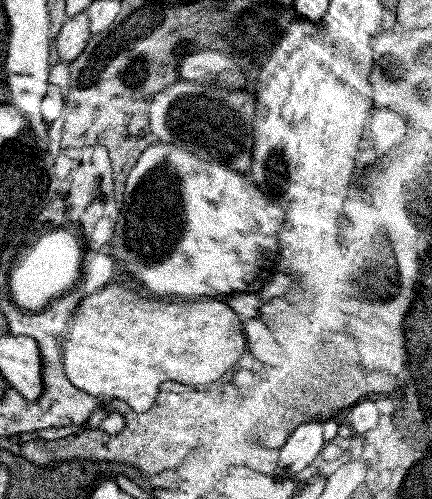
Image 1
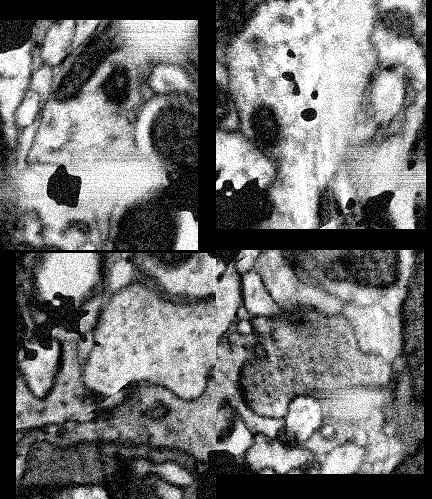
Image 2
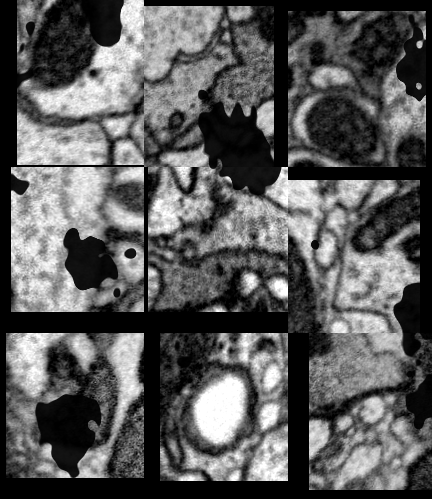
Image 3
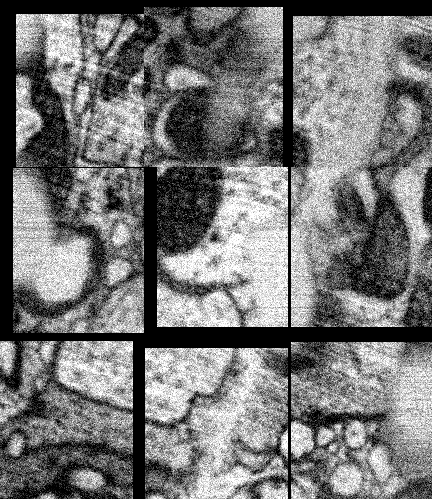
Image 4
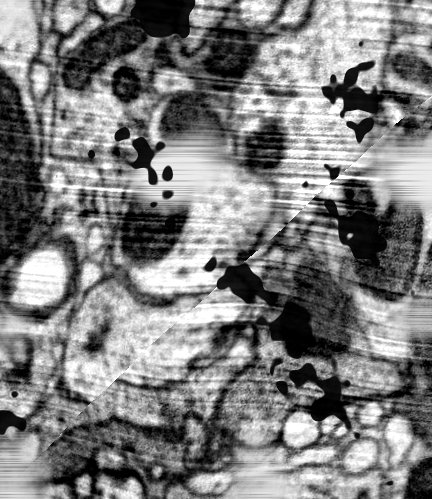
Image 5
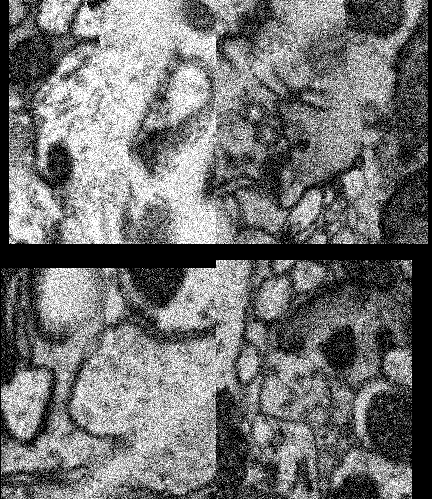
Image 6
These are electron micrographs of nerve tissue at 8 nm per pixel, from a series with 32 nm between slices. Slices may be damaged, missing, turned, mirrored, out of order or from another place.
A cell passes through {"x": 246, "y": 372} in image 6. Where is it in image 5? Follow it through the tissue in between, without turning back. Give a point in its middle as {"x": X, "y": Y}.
{"x": 41, "y": 75}

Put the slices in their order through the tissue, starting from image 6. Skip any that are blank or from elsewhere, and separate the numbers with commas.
6, 1, 2, 3, 4, 5

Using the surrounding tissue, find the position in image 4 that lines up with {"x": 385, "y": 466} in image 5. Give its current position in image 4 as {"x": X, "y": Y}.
{"x": 369, "y": 493}

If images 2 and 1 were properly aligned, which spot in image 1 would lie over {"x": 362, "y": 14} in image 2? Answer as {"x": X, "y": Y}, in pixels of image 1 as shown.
{"x": 363, "y": 55}

